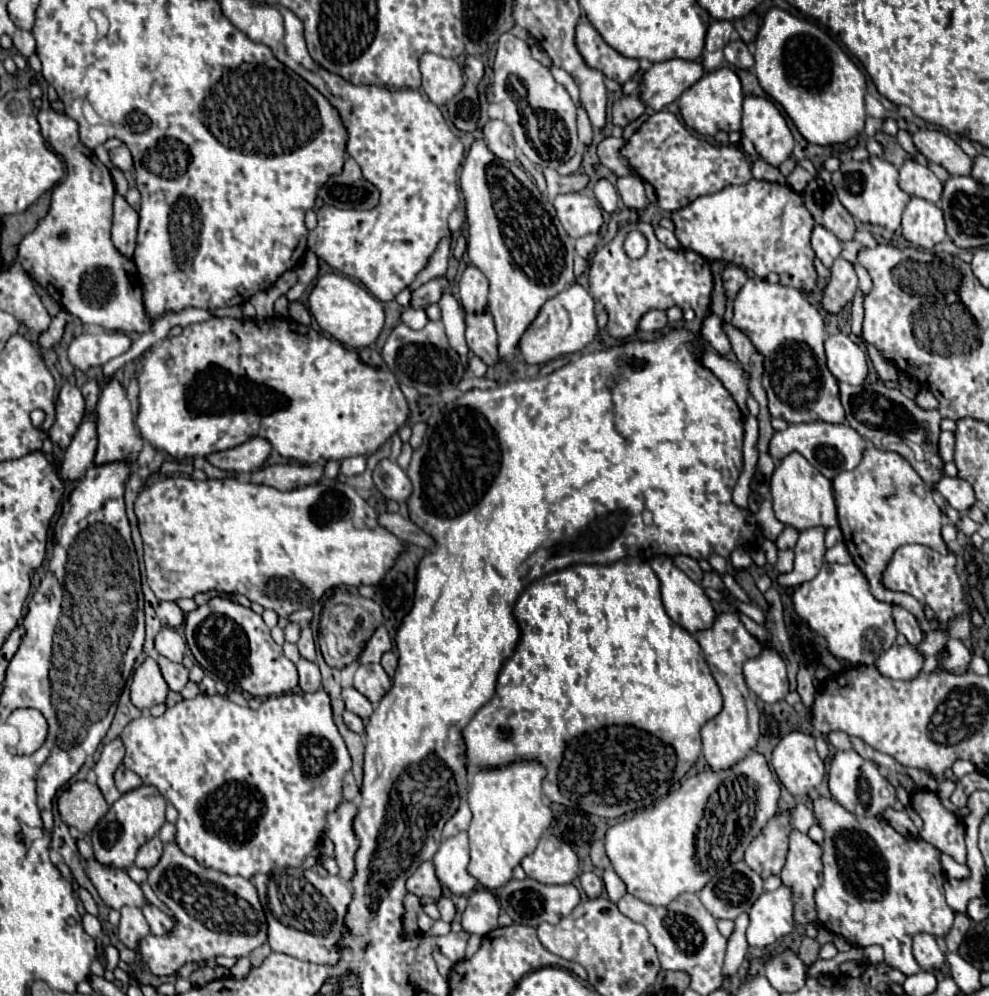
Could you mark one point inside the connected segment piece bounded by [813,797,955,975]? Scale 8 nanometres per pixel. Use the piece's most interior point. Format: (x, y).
(899, 880)

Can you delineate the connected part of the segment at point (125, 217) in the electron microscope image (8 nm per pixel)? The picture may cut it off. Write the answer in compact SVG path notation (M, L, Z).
M115 197L115 215L113 215L113 229L111 239L119 253L133 255L135 251L135 237L137 237L137 221L139 215L129 207L125 197Z

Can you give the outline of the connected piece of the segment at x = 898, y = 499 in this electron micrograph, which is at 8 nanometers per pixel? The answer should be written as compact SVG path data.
M869 447L863 455L863 461L853 471L843 471L833 479L835 503L839 513L839 525L845 537L845 545L855 559L857 567L865 573L871 585L871 593L885 603L901 605L921 619L921 629L937 629L937 621L929 623L923 615L923 607L913 597L897 597L895 591L889 591L881 579L893 559L895 549L919 543L927 545L939 553L947 553L949 547L941 539L941 509L933 499L931 487L915 473L915 469L897 453L881 451Z

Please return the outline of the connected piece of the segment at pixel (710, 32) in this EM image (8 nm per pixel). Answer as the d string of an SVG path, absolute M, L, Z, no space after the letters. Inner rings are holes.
M713 19L709 29L707 29L707 35L705 35L705 51L723 49L729 43L731 33L733 33L731 21L717 21L717 19Z

